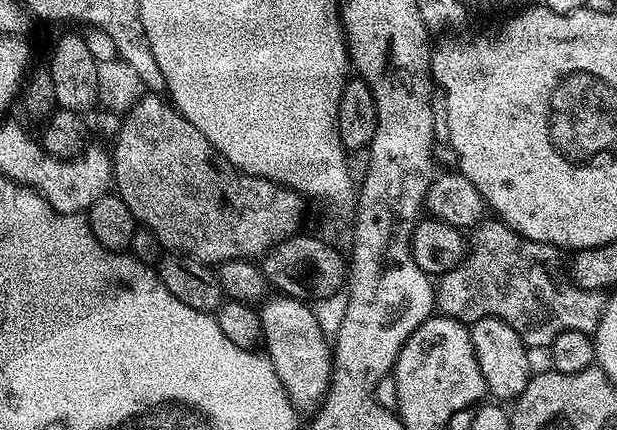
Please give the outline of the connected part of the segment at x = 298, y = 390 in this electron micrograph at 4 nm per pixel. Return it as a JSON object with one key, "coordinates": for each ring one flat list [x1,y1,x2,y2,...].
{"coordinates":[[284,294,266,299,259,308,264,351,275,366,275,374,279,374,279,382,289,401,301,414,312,414,320,408,333,373,330,337,329,340,325,337,320,318,309,308,312,307,306,301]]}

